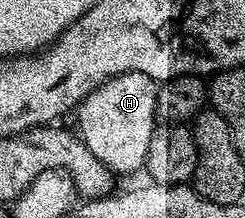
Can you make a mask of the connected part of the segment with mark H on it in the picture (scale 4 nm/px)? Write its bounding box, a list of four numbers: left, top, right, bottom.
[76,73,159,176]

